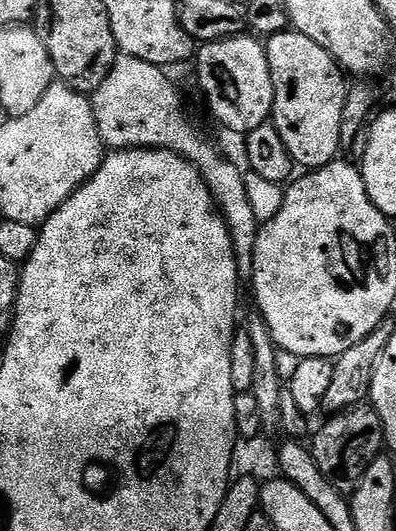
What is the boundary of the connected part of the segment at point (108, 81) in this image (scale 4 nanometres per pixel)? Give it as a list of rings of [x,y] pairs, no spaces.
[[[120,53],[111,74],[91,94],[92,114],[99,128],[100,138],[106,147],[121,151],[124,148],[161,148],[175,152],[193,162],[214,203],[228,226],[237,256],[237,270],[242,281],[252,281],[254,272],[255,242],[258,241],[260,222],[255,218],[245,177],[229,159],[225,158],[208,138],[191,122],[183,110],[183,102],[174,82],[160,65],[144,62]]]

